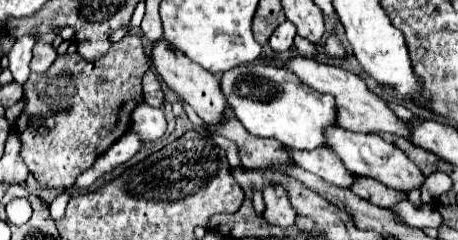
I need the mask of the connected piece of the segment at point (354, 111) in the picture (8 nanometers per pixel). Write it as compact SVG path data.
M298 53L294 57L288 57L284 61L284 67L288 71L292 71L296 77L300 77L302 83L310 85L312 89L316 89L320 93L328 93L336 99L336 119L340 119L340 127L350 129L350 131L362 131L362 133L394 133L400 137L410 135L406 123L402 119L398 119L378 95L368 91L366 83L358 75L354 75L342 67L336 67L336 65L326 65L326 63L318 63L314 59L306 59Z

